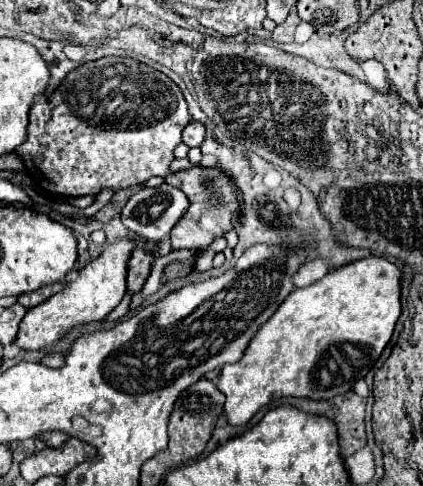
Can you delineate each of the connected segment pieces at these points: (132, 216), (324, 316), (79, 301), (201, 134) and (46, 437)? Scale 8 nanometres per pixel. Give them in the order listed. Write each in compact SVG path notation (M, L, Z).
M161 184L159 188L143 188L143 190L139 190L125 204L125 208L121 212L121 222L127 228L131 228L133 232L137 232L141 238L151 240L151 242L161 242L165 236L169 236L169 232L173 230L177 220L181 220L181 214L185 214L185 208L189 208L187 196L179 188Z
M369 256L355 260L353 264L345 264L345 268L335 268L321 280L289 294L273 318L269 318L269 322L255 334L245 356L235 364L225 364L221 370L217 388L227 396L225 414L229 424L247 424L249 418L273 398L297 396L327 400L349 392L353 384L363 380L375 366L393 336L395 324L401 316L401 278L403 272L387 258Z
M121 238L107 244L101 250L99 258L79 268L75 280L67 282L61 292L53 294L47 302L27 310L25 318L19 324L19 334L17 334L15 344L23 350L41 350L45 346L55 344L73 326L93 322L93 320L103 320L109 312L113 312L127 292L127 284L125 284L127 266L129 266L129 256L135 250L135 246L137 246L137 240L133 238Z
M189 122L183 130L183 142L187 146L201 146L201 142L205 140L205 124L203 122Z
M51 431L40 434L38 438L48 447L57 448L60 447L68 439L68 436L62 432Z

